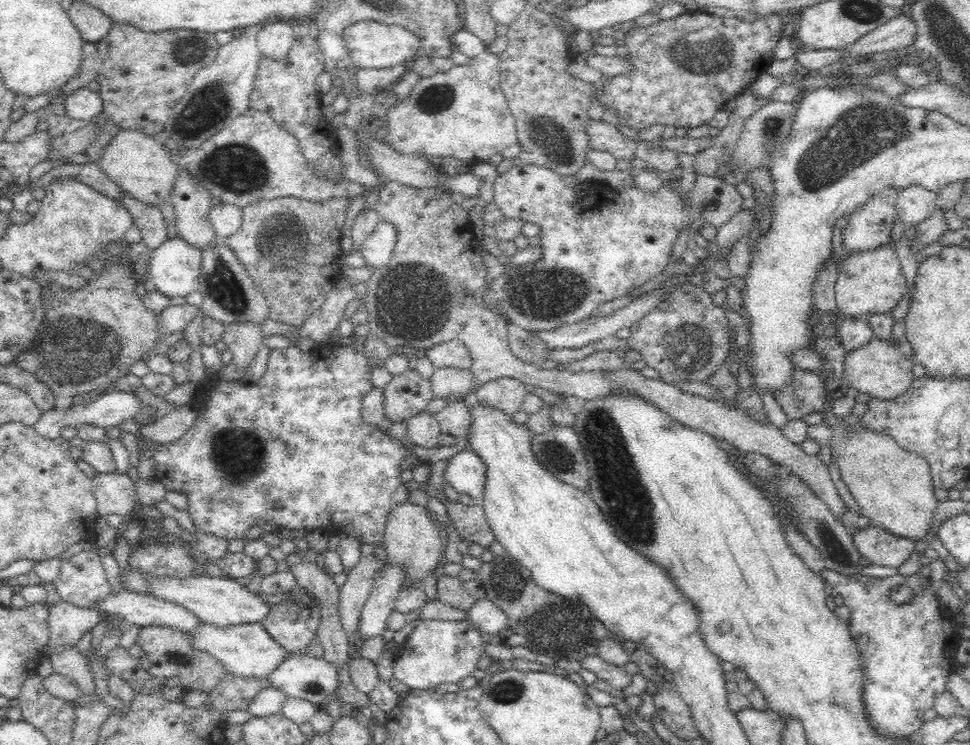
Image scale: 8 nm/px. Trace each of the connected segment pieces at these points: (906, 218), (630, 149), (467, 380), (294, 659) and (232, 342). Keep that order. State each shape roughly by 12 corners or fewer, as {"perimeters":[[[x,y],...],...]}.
{"perimeters":[[[918,184],[897,196],[898,221],[920,225],[935,214],[938,194]],[[612,123],[585,124],[589,146],[610,152],[616,160],[632,160],[636,141]],[[435,368],[435,397],[456,398],[474,388],[471,369]],[[289,654],[270,687],[321,707],[338,691],[338,666]],[[255,322],[226,325],[221,341],[232,360],[220,378],[240,380],[263,345]]]}

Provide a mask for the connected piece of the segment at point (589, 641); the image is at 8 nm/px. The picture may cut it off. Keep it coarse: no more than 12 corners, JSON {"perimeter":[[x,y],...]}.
{"perimeter":[[507,554],[482,562],[504,644],[581,662],[600,639],[656,683],[656,659],[580,599],[540,588]]}

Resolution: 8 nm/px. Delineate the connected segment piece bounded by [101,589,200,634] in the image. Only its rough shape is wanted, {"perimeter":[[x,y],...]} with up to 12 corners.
{"perimeter":[[111,590],[101,602],[127,627],[164,625],[192,634],[199,618],[148,593]]}

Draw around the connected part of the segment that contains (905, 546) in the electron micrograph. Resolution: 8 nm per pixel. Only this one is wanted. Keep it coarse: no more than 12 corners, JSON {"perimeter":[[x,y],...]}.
{"perimeter":[[872,525],[853,543],[869,564],[898,568],[914,541]]}

